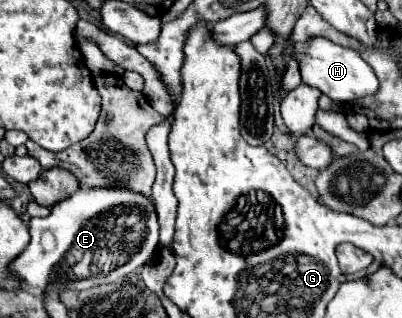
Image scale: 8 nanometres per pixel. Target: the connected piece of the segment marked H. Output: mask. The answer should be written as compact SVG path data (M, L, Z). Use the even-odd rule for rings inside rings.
M310 37L304 43L296 43L292 57L300 65L302 81L310 87L320 89L334 101L352 101L364 95L374 95L378 91L378 77L372 67L360 57L360 53L348 47L340 47L326 37Z

